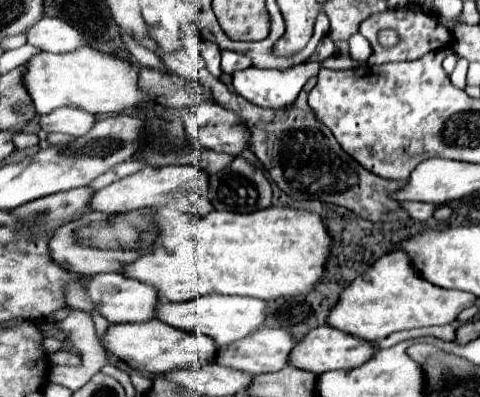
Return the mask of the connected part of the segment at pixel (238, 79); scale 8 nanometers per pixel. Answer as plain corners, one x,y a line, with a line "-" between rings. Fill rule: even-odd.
309,62
309,64
299,64
295,68
287,70
265,70
265,68
247,68
239,70
233,74
233,88
237,94
247,98
249,102
261,106
261,108
285,108
287,104
293,104
297,94
301,92
303,84
311,78
317,76
320,69
320,62

